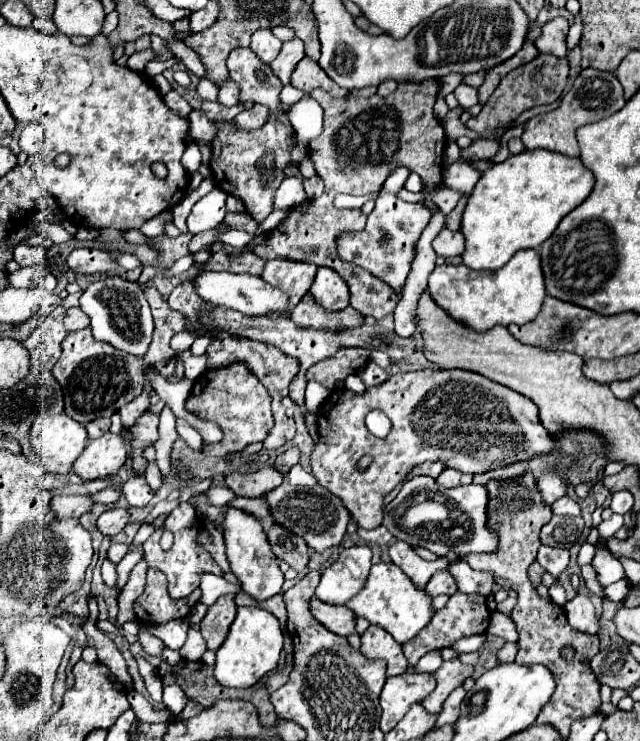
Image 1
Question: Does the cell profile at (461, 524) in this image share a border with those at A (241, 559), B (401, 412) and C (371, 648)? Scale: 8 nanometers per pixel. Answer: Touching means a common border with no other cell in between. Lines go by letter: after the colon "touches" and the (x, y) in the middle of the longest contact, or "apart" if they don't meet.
A: apart
B: touches (382, 515)
C: apart

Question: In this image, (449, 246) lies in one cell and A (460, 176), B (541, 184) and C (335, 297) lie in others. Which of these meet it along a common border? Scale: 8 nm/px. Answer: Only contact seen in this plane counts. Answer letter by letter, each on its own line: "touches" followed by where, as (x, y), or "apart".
A: apart
B: touches (463, 242)
C: apart

